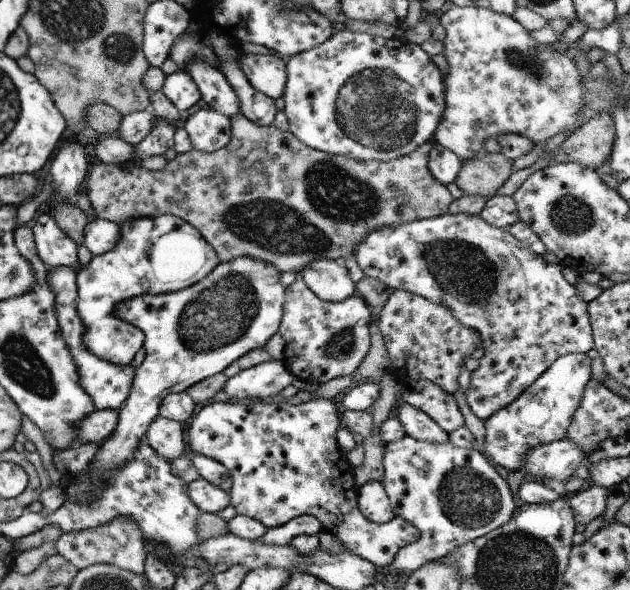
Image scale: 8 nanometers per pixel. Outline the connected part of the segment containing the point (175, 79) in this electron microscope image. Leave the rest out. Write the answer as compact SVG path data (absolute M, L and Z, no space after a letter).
M182 70L174 72L166 78L161 92L180 112L192 108L201 100L201 94L194 80Z

